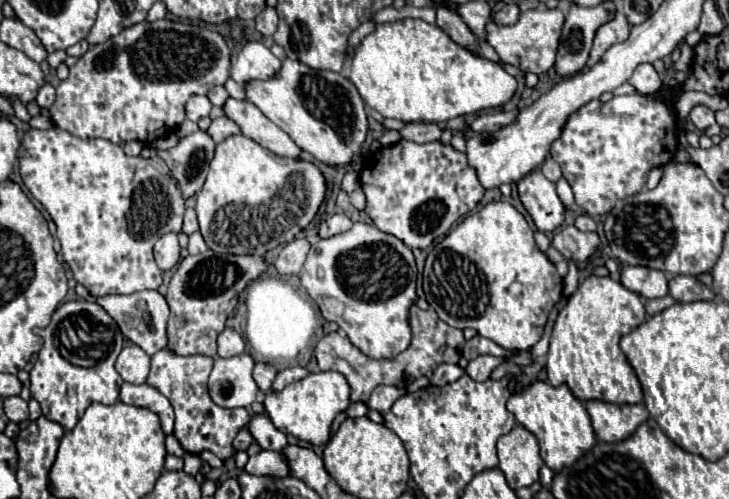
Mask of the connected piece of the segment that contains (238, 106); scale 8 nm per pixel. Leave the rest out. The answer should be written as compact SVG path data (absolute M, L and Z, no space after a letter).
M229 98L223 104L223 114L239 126L241 134L265 146L273 154L299 158L301 148L279 126L271 124L271 120L267 120L267 116L263 116L263 112L259 112L259 108L255 108L255 104L251 104L249 100Z

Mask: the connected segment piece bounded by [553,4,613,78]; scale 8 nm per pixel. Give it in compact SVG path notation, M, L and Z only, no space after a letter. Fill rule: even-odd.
M571 4L563 26L563 36L559 42L557 60L553 66L559 76L573 76L585 68L595 32L599 24L611 20L611 10L613 8L609 4L601 4L595 8L579 8Z

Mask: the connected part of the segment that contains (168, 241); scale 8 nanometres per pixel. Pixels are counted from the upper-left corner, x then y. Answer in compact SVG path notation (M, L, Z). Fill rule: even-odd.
M169 232L163 234L155 246L153 246L153 254L155 254L155 262L161 270L171 270L177 262L179 262L179 242L177 242L177 234Z

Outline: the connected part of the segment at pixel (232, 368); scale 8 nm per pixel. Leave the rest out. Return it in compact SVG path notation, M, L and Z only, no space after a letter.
M245 352L231 358L215 358L215 366L209 376L211 400L223 408L251 406L259 392L251 372L253 358Z

